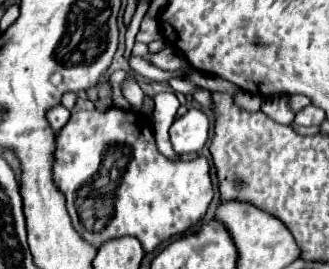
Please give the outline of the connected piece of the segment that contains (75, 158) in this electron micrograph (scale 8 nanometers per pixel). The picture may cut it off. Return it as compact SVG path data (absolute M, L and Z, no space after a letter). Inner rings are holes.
M108 107L104 111L100 109L76 111L70 115L68 123L60 129L60 133L56 133L56 149L52 155L54 155L52 179L54 179L54 185L66 197L66 207L68 207L72 225L80 233L80 237L94 247L100 247L100 243L106 243L116 237L132 235L142 243L142 249L150 253L160 243L172 239L174 235L184 233L188 227L198 223L204 217L214 197L210 165L206 157L198 157L194 161L176 161L176 163L168 161L156 149L152 123L142 113L122 111L118 107ZM108 153L116 153L116 163L112 163L110 167L108 165L104 167L104 175L106 175L106 169L110 169L108 171L110 179L106 179L104 183L88 183L96 177Z

